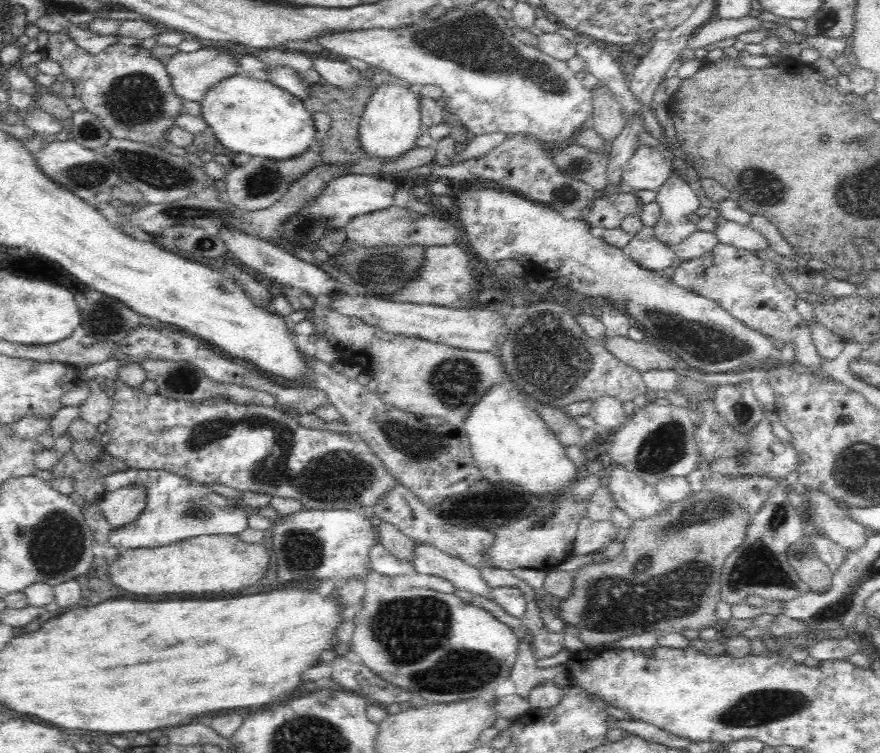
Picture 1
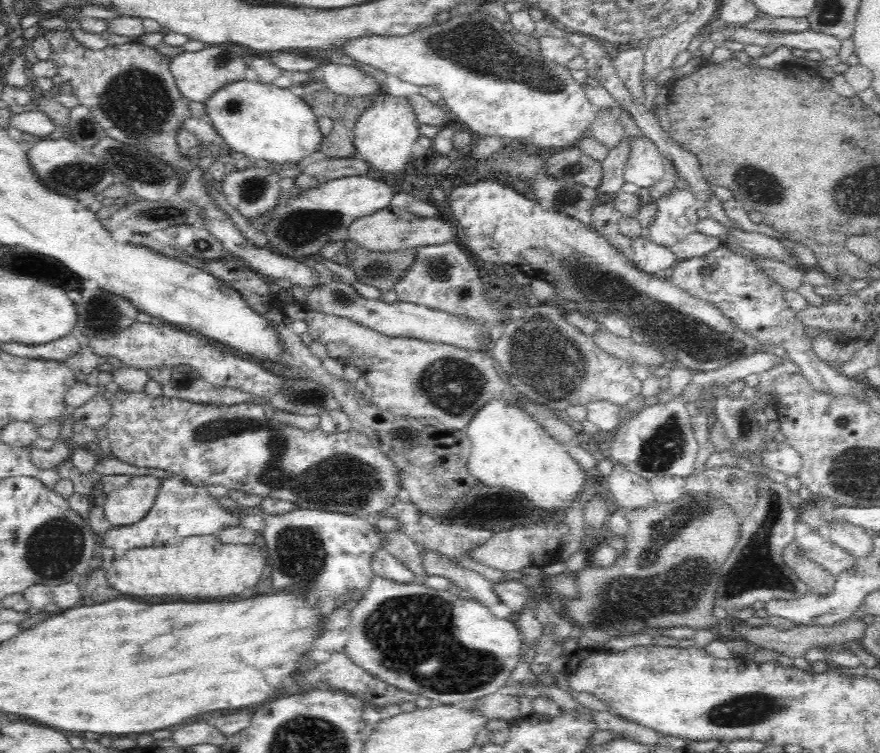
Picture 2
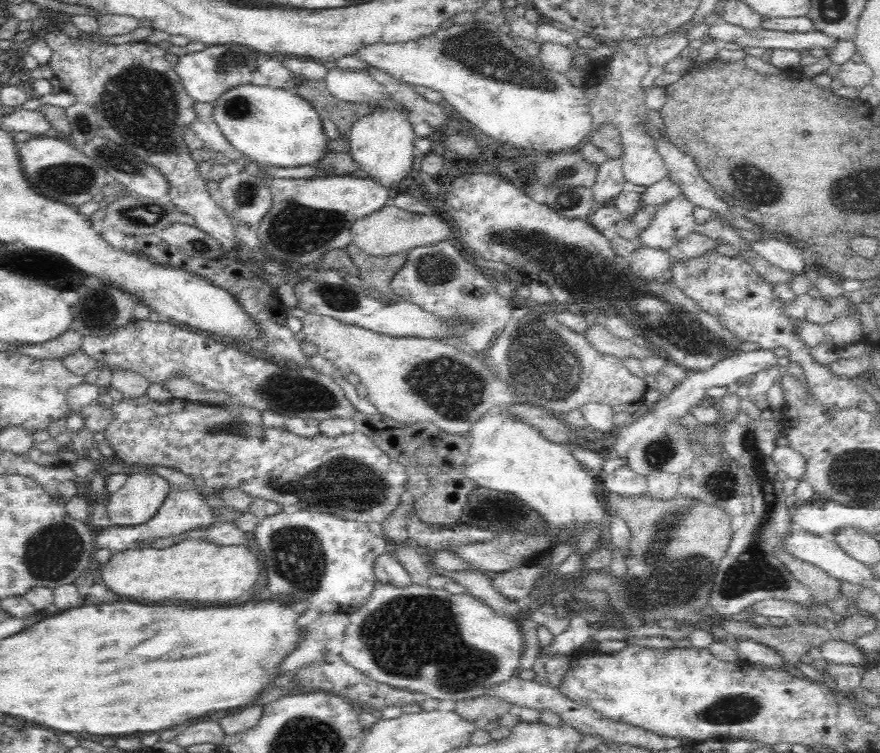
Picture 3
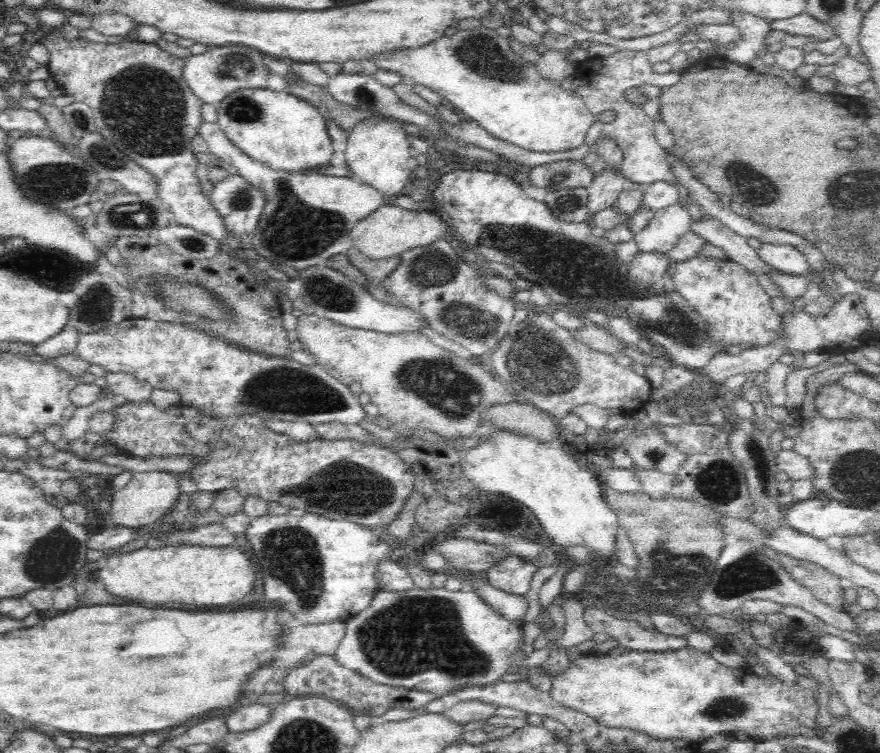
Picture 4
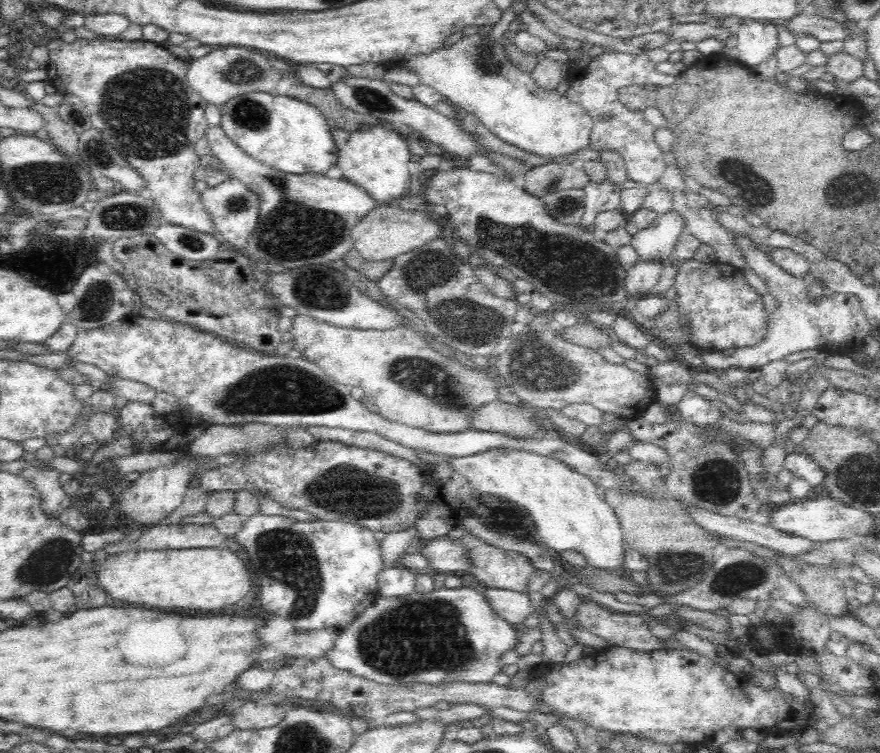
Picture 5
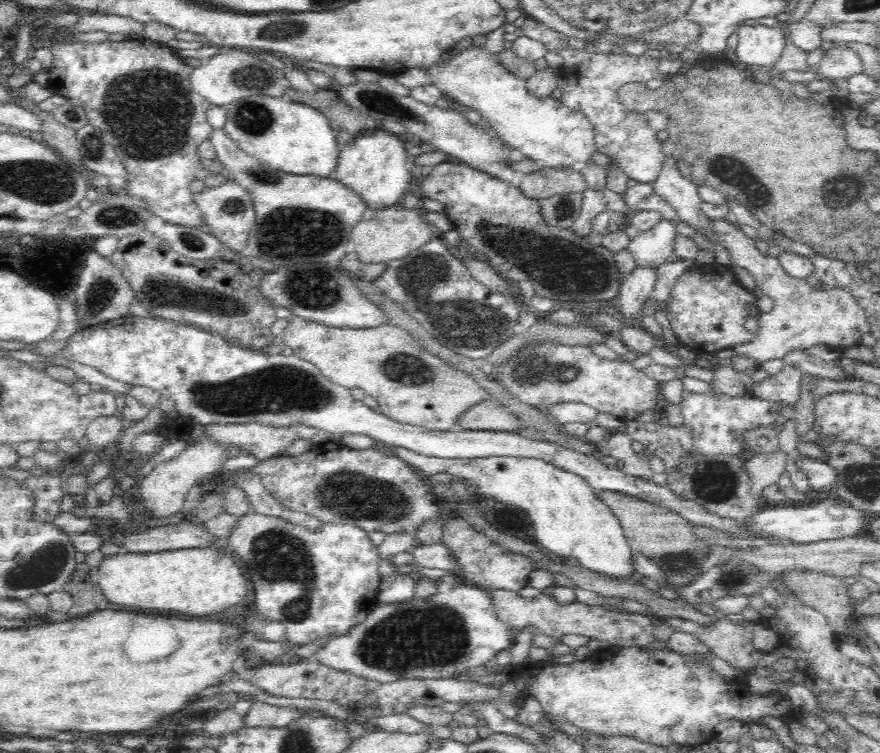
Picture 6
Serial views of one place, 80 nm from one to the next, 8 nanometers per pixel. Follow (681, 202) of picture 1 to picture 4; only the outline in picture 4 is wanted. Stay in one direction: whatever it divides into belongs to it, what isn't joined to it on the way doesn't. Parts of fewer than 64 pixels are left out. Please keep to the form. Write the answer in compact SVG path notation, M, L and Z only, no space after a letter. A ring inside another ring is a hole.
M674 203L657 212L650 224L634 235L640 253L667 255L678 239L690 231L693 220L686 207Z

